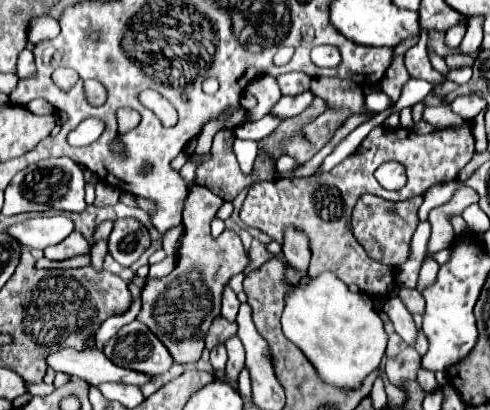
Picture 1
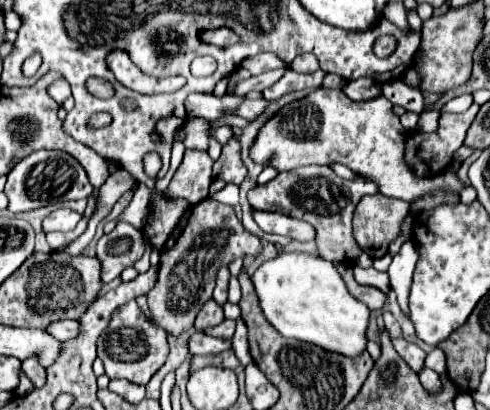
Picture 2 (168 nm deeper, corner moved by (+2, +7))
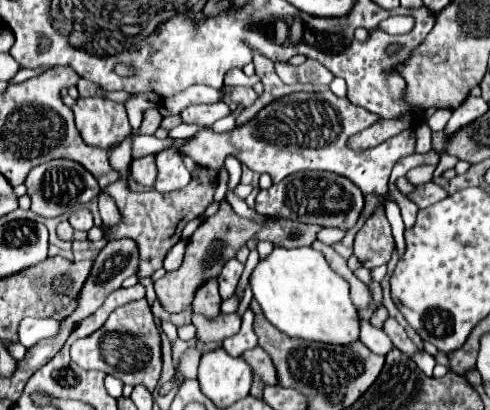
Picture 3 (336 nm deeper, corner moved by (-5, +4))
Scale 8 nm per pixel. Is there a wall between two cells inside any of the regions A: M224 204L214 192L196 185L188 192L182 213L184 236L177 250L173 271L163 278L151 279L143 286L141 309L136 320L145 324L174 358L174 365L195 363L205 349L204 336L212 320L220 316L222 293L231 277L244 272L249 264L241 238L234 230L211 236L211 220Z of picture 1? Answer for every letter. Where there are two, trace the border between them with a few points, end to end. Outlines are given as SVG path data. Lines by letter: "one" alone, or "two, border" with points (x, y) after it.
A: one

